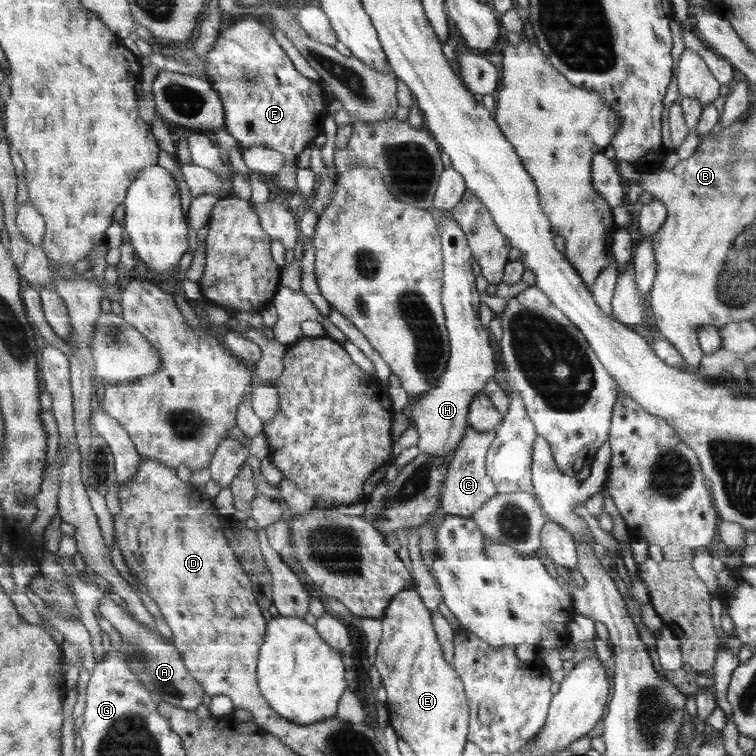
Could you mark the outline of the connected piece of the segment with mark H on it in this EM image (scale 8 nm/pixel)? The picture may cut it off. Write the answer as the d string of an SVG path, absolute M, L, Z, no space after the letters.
M439 209L432 210L438 221L442 248L444 251L444 289L442 292L446 312L450 346L452 353L444 376L437 381L436 387L426 392L411 406L414 427L419 434L417 446L421 453L440 459L451 458L465 436L469 422L469 411L474 396L484 390L490 378L497 374L495 350L491 346L489 330L483 328L479 316L479 293L473 274L473 253L468 238L453 216Z

